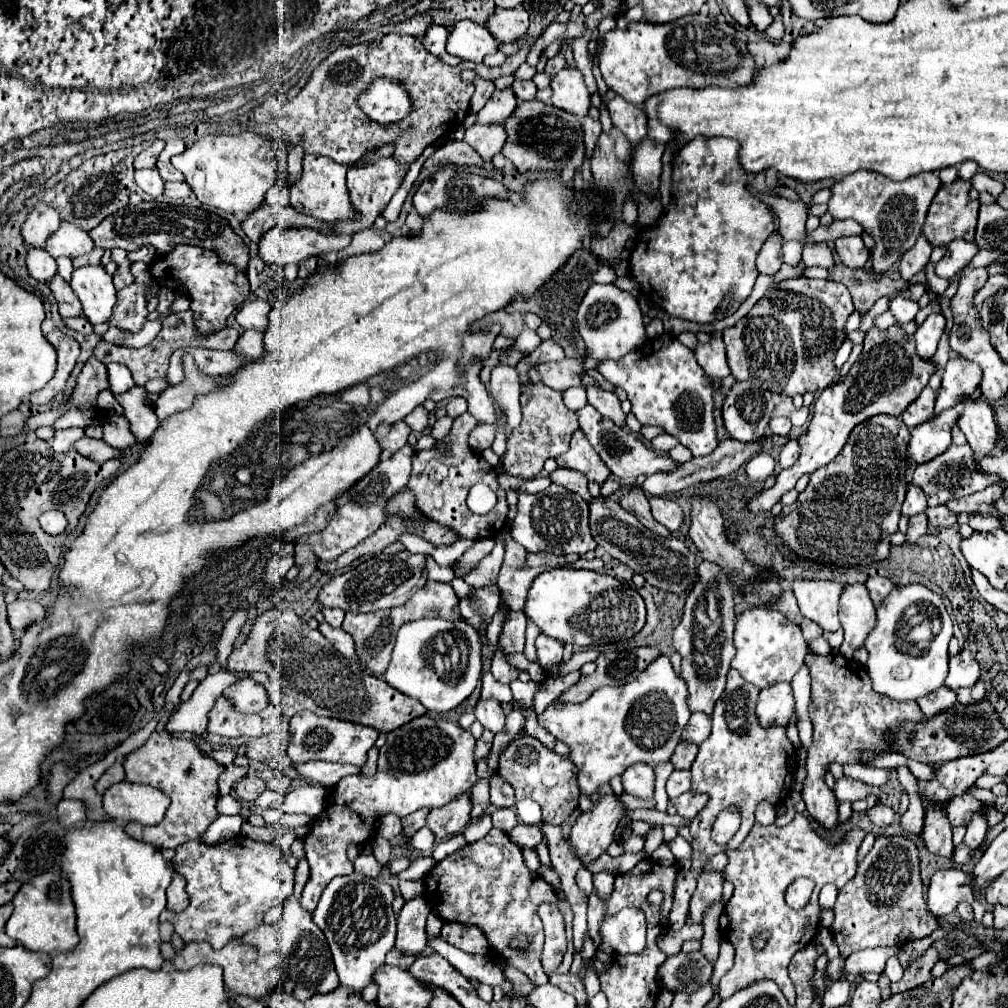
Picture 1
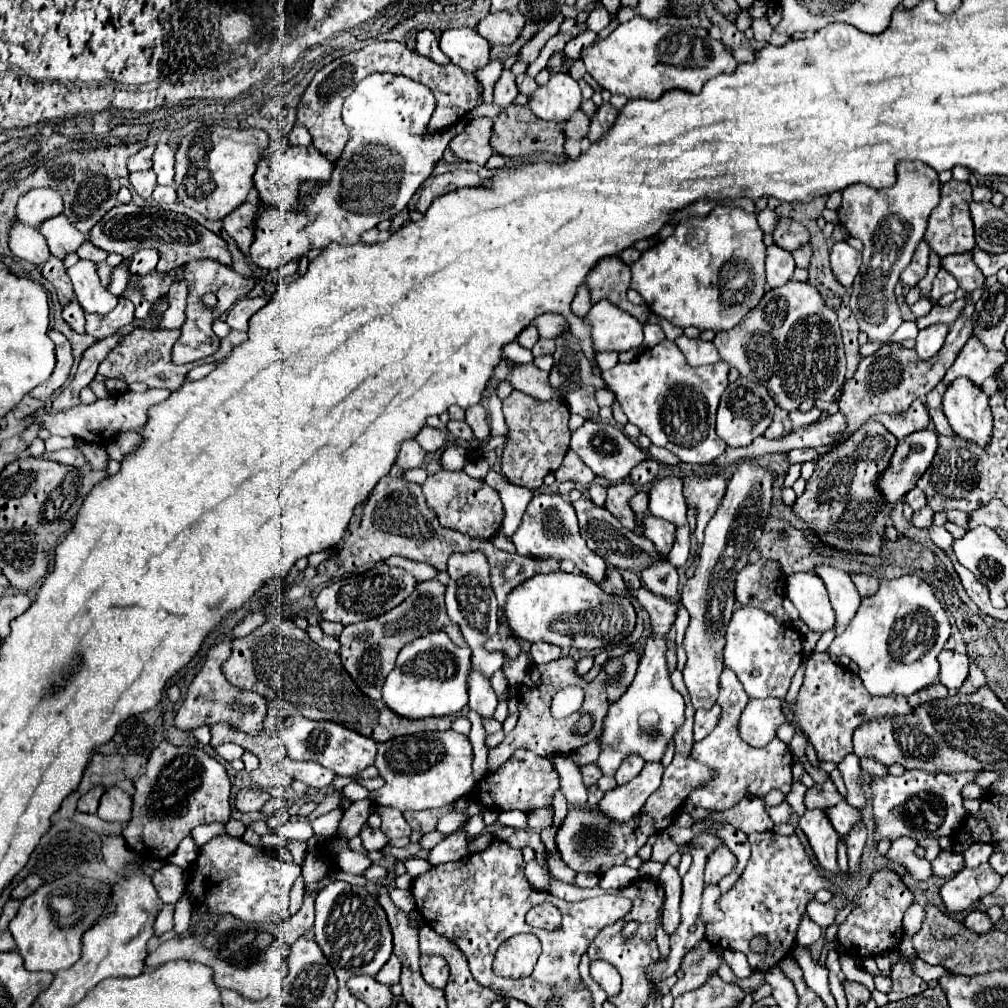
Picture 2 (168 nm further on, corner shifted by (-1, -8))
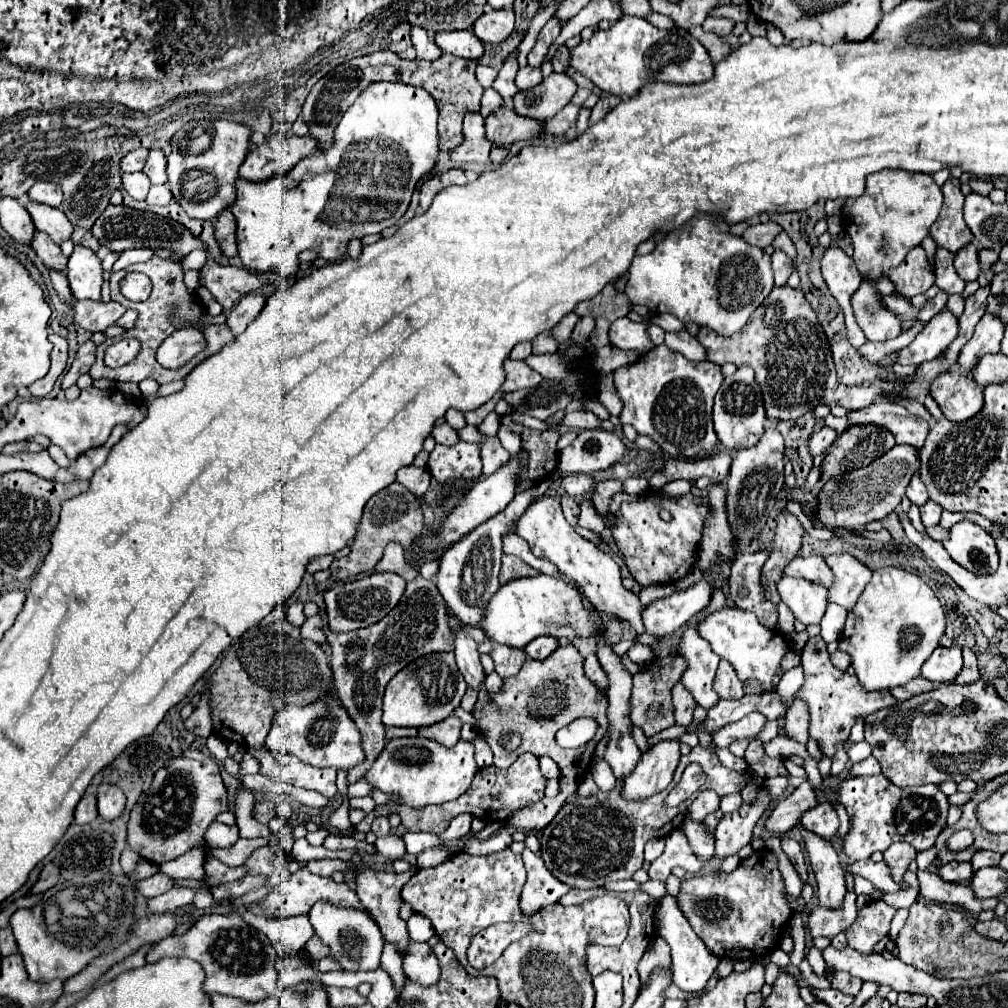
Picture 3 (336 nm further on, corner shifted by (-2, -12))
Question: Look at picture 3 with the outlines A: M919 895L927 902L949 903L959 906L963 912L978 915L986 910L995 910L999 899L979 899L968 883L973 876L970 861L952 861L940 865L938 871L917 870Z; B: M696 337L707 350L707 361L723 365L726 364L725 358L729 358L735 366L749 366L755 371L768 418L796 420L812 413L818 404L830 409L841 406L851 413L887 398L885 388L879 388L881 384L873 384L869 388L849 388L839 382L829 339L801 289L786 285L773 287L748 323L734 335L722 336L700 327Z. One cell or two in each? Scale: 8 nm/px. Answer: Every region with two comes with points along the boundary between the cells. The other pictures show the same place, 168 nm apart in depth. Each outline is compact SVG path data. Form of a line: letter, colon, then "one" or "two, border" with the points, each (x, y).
A: two, border (935, 873), (949, 882), (967, 883)
B: one

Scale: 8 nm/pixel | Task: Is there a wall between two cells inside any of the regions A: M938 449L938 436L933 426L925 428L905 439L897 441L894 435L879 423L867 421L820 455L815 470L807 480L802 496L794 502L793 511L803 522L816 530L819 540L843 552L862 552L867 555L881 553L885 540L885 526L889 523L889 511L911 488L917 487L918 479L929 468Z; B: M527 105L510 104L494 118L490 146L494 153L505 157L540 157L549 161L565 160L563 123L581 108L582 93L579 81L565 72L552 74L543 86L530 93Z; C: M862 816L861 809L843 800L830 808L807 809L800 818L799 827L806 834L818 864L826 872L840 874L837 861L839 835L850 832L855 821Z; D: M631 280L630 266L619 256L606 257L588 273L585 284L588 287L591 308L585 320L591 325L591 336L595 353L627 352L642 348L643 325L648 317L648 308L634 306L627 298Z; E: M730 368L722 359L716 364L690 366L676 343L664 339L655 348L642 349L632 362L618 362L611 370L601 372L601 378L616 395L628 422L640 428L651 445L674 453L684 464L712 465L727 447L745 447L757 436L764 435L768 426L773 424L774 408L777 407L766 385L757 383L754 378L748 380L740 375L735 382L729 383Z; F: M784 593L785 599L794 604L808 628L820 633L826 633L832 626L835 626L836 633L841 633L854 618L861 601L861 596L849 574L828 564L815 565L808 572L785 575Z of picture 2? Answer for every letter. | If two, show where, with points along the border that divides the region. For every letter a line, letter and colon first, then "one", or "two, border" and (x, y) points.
A: two, border (897, 441), (887, 466), (876, 481), (876, 489), (890, 507)
B: two, border (527, 105), (539, 118), (562, 123)
C: two, border (824, 809), (823, 811), (830, 825), (839, 834)
D: two, border (591, 305), (600, 299), (607, 299), (612, 304), (633, 315), (643, 324)
E: two, border (729, 383), (721, 393), (714, 416), (715, 433), (727, 446)
F: two, border (811, 570), (825, 587), (834, 613), (835, 625)

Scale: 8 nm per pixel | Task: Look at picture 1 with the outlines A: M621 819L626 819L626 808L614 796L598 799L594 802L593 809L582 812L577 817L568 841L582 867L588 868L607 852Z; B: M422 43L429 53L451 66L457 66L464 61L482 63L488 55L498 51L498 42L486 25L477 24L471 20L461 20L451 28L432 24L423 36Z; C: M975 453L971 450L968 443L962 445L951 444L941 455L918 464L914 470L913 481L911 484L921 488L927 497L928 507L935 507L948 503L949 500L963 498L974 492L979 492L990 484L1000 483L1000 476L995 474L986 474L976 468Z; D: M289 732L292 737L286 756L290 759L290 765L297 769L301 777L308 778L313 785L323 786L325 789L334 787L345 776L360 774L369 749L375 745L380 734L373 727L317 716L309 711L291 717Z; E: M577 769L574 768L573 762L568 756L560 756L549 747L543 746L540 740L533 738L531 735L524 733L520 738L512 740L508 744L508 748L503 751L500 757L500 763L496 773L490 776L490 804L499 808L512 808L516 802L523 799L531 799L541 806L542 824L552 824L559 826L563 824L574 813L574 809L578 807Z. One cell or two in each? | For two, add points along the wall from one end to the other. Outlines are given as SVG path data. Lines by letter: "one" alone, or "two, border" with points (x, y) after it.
A: one
B: two, border (450, 28), (446, 48), (464, 60)
C: one
D: two, border (361, 767), (353, 763), (340, 761), (311, 760), (301, 763), (296, 768)
E: two, border (495, 773), (498, 773), (513, 788), (513, 797), (516, 801)

